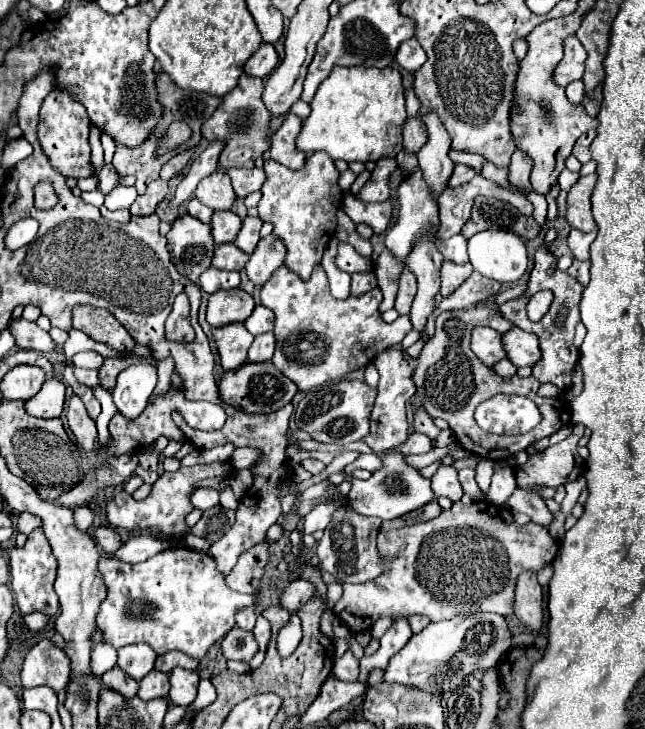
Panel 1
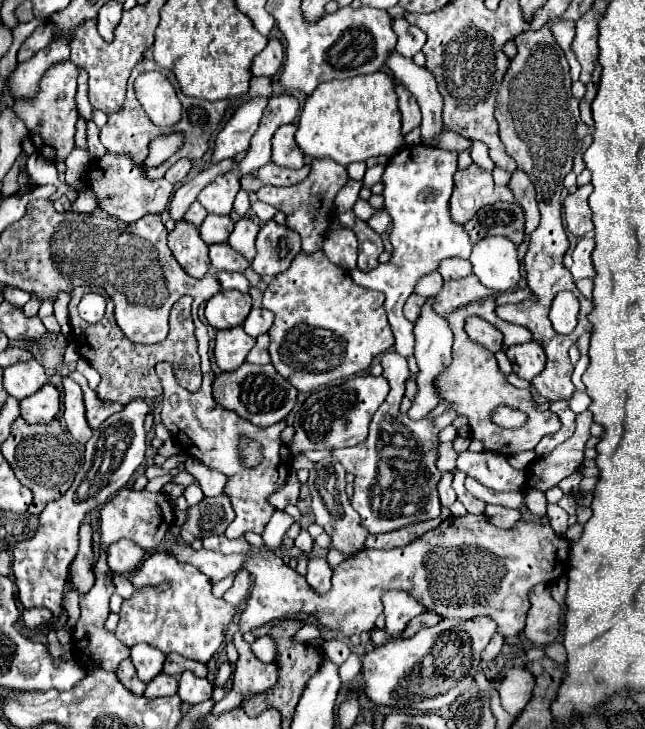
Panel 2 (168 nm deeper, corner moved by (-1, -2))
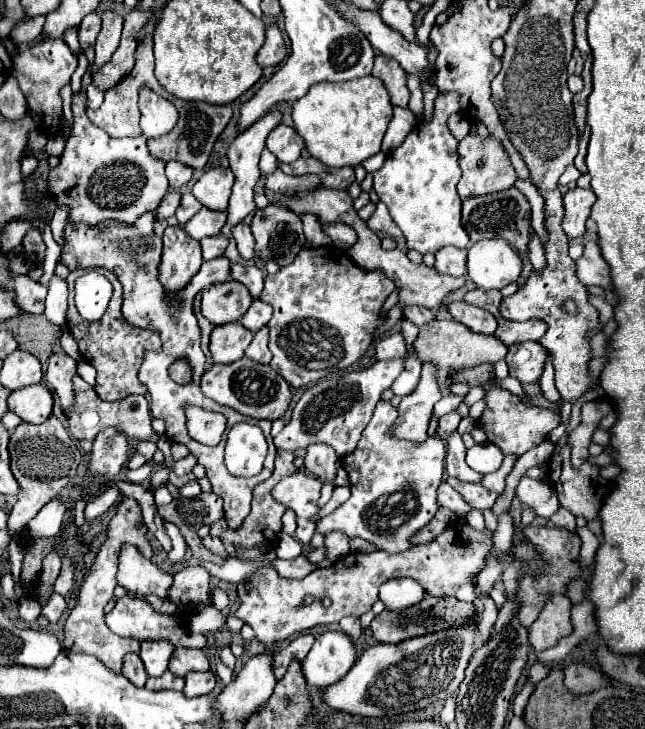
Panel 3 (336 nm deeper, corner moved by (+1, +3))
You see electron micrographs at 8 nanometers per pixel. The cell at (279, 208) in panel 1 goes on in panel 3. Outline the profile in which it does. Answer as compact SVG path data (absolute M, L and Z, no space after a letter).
M264 149L262 159L260 159L260 171L262 171L262 177L264 177L264 175L268 175L268 173L272 173L272 171L274 171L274 167L276 167L274 155L272 155L268 149Z

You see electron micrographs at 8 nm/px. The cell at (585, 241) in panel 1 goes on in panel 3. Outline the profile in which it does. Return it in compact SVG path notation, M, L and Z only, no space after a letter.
M596 241L584 243L584 253L574 263L576 263L576 277L580 283L584 283L586 287L600 285L602 289L610 289L610 269L602 259Z

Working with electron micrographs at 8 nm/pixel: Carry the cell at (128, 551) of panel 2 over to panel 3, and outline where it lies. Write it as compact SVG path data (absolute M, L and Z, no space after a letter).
M124 543L120 549L120 569L118 569L118 585L126 587L130 593L158 595L168 597L168 589L172 585L172 575L160 571L144 553L130 543Z

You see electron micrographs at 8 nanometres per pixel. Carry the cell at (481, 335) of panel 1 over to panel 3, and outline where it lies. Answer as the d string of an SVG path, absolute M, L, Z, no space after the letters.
M454 301L448 305L452 317L466 325L470 331L474 333L480 333L480 335L492 335L496 331L496 319L492 313L484 311L484 309L478 309L474 305L468 305L464 301Z

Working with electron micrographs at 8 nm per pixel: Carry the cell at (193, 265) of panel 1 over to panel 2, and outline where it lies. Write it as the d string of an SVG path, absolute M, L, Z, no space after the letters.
M176 222L174 230L168 232L168 248L182 266L182 270L192 278L202 278L208 270L208 246L198 234L198 228L188 222Z

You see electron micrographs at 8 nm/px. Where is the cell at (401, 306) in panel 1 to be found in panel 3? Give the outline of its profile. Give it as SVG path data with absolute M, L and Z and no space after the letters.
M406 305L404 307L404 319L410 319L412 323L416 323L418 327L428 325L430 321L434 321L434 313L426 307L418 307L418 305Z

